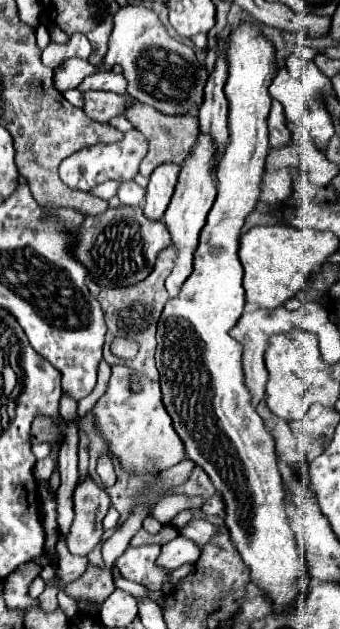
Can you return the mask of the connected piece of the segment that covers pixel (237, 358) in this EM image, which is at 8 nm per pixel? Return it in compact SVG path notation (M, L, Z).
M243 23L239 29L233 29L233 35L229 37L229 47L227 47L227 59L229 59L229 79L227 79L227 85L225 85L225 95L227 95L227 101L229 101L229 145L219 161L219 167L217 167L217 197L215 197L215 203L207 215L207 223L205 227L201 229L201 235L199 235L199 245L197 245L197 251L193 253L195 255L195 261L193 261L193 273L189 275L189 279L181 285L181 291L175 299L169 299L165 303L165 309L161 313L161 319L157 323L157 369L161 373L161 391L163 391L163 405L169 413L169 417L173 419L173 427L177 431L177 435L181 437L183 441L183 447L185 447L185 453L187 457L197 463L199 467L203 467L203 471L209 475L209 479L213 481L217 493L221 495L223 503L225 503L225 527L231 535L231 541L235 545L235 549L239 551L243 563L249 567L249 573L251 573L251 581L255 585L259 585L259 589L263 589L263 593L267 595L267 599L273 603L273 611L289 611L289 607L293 607L293 603L297 601L299 595L305 595L307 591L307 567L305 567L305 559L297 547L297 541L295 541L295 535L289 527L289 519L287 519L287 487L285 487L285 481L279 473L279 467L277 467L277 455L275 455L275 439L273 435L269 433L269 429L265 427L263 419L257 415L255 411L255 405L251 401L251 391L247 389L245 385L245 375L243 375L243 347L229 335L231 327L239 321L241 313L243 313L243 305L245 305L245 295L243 295L243 285L241 285L241 279L243 279L243 267L239 263L239 257L237 257L237 249L239 249L239 235L241 235L241 227L243 227L243 221L245 217L257 207L257 201L259 201L259 195L261 195L261 189L259 189L259 183L261 183L261 175L265 171L265 157L269 153L269 139L267 139L267 115L269 115L269 109L271 109L271 95L269 95L269 85L273 81L273 77L277 75L277 63L275 63L275 47L271 41L267 41L261 31L257 27L251 27L249 23Z

